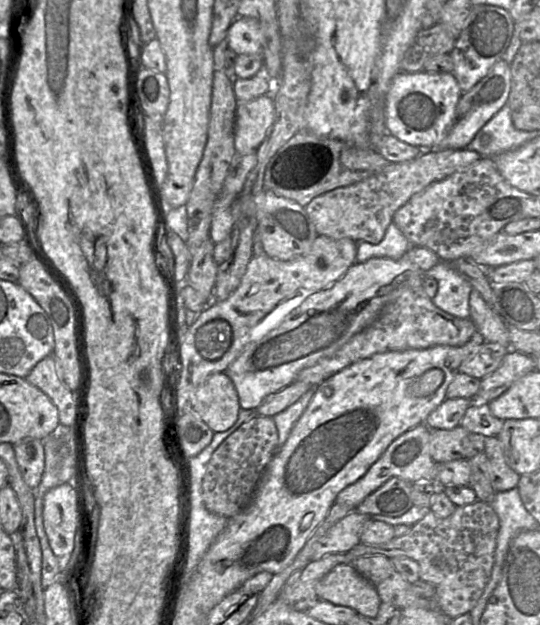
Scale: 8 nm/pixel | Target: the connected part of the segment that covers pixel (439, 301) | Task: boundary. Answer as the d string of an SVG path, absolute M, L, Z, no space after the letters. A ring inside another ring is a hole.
M440 261L425 275L438 282L437 294L432 298L435 306L456 317L470 318L469 297L473 287L450 262Z

